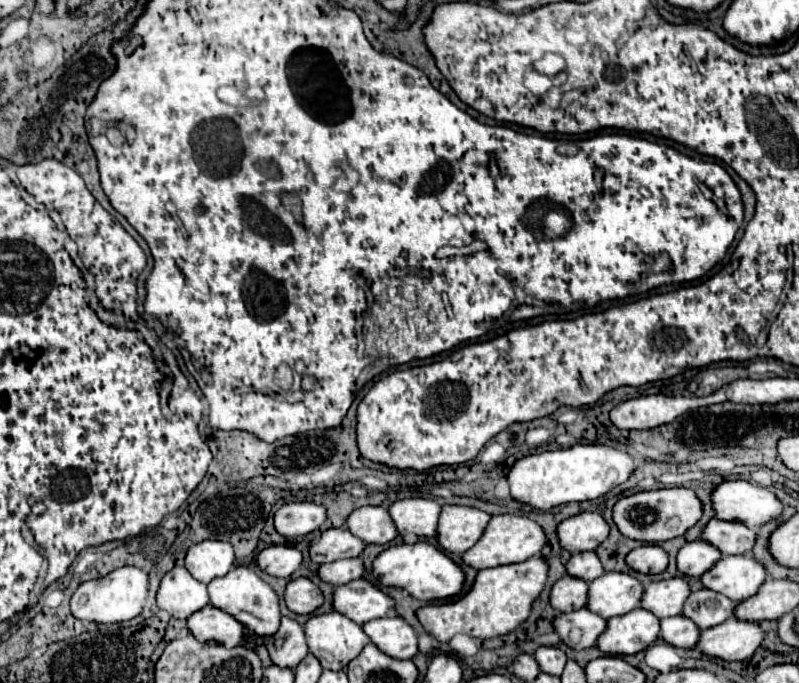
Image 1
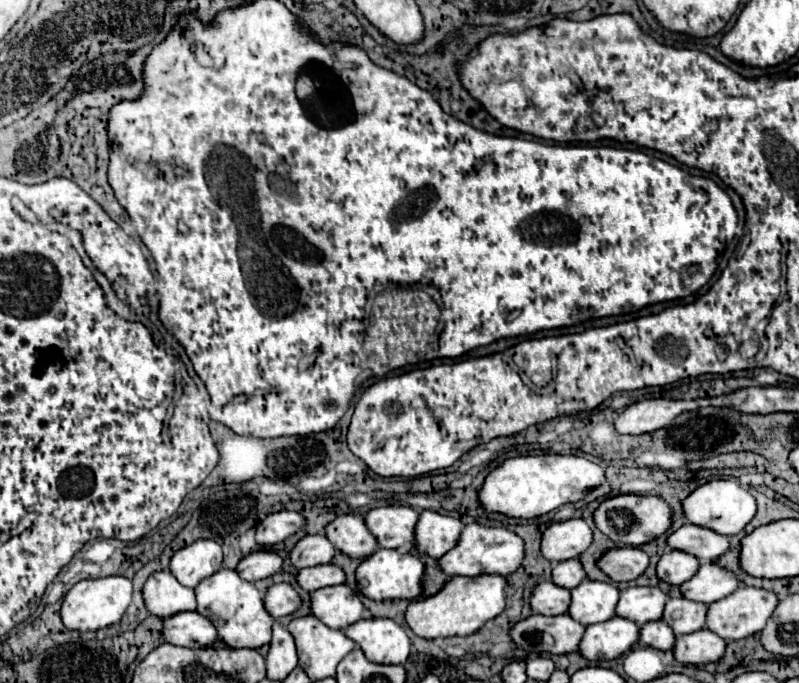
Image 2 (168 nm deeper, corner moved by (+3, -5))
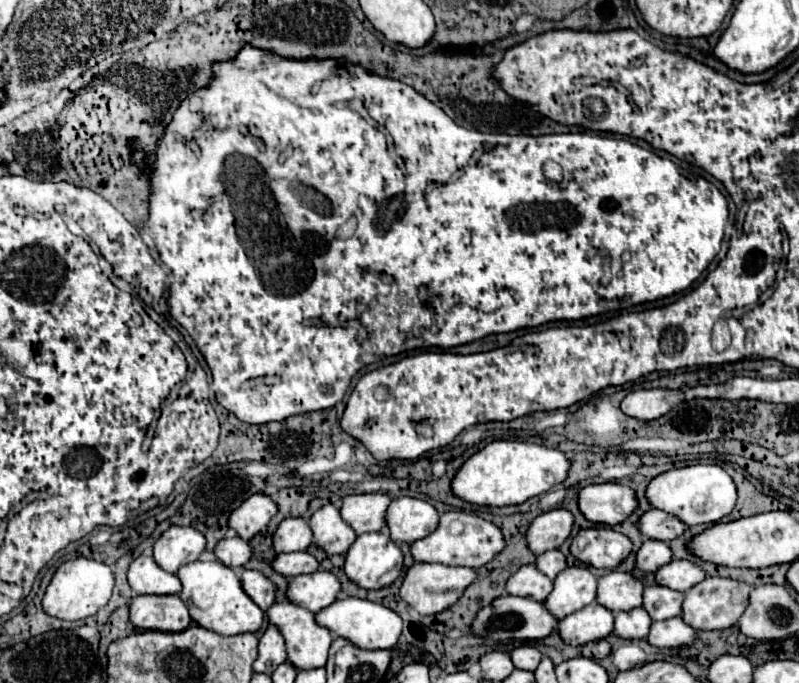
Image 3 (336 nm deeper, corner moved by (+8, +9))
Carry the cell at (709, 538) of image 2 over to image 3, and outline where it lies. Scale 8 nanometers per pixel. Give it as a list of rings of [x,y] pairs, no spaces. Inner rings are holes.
[[[647,510],[645,514],[639,516],[637,520],[637,528],[641,532],[643,538],[651,538],[651,540],[663,540],[669,542],[677,536],[683,534],[685,524],[681,520],[677,520],[675,516],[669,516],[663,510]]]

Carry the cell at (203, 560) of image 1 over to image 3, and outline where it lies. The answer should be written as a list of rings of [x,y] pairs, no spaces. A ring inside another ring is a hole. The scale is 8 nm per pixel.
[[[169,526],[153,544],[153,560],[165,572],[177,572],[181,566],[195,562],[205,550],[205,536],[195,528]]]

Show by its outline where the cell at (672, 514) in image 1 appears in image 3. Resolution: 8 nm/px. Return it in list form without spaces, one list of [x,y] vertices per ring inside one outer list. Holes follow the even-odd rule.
[[[589,484],[577,496],[581,514],[593,524],[621,524],[635,508],[637,500],[631,488],[623,484]]]

